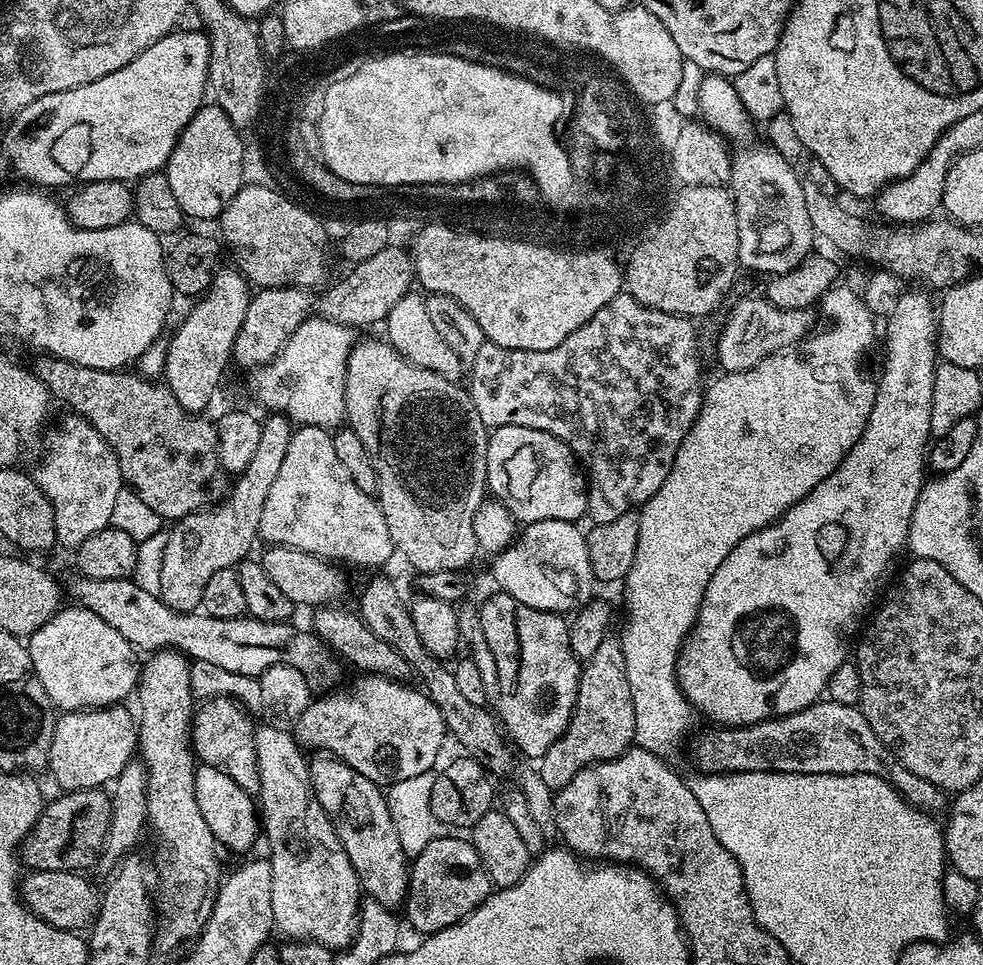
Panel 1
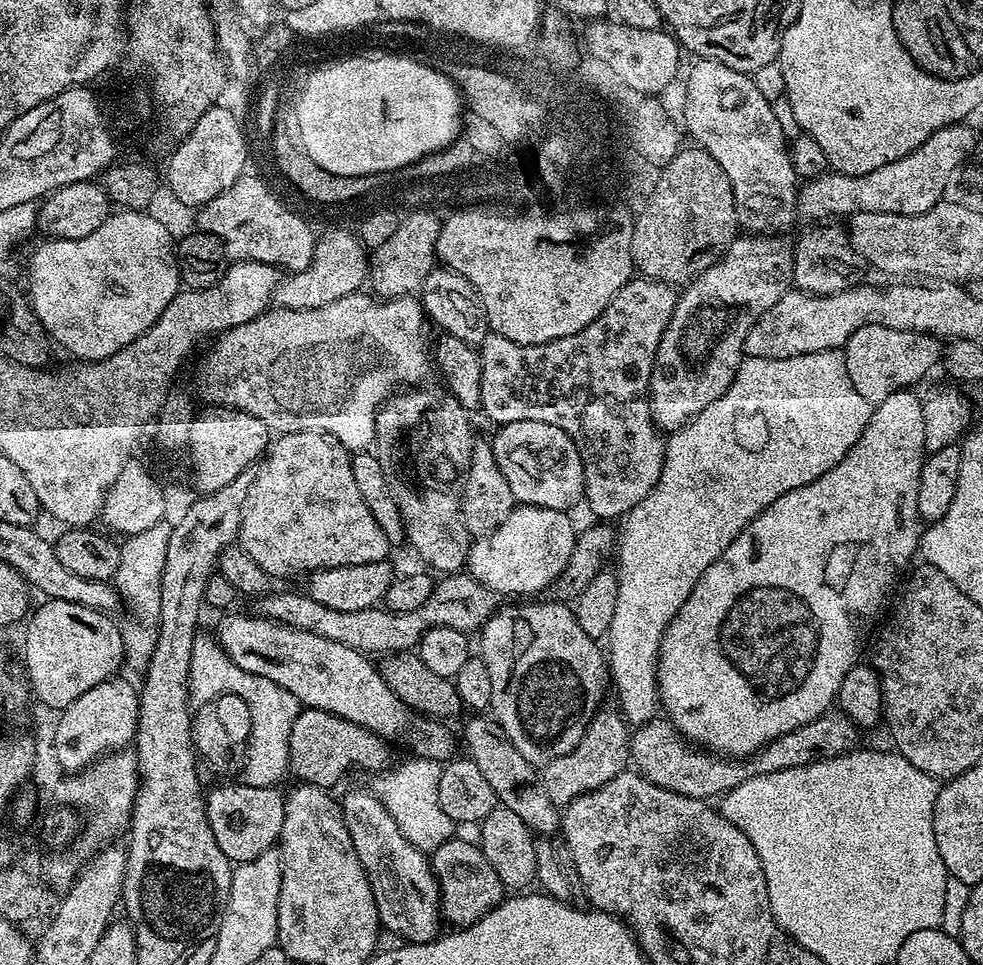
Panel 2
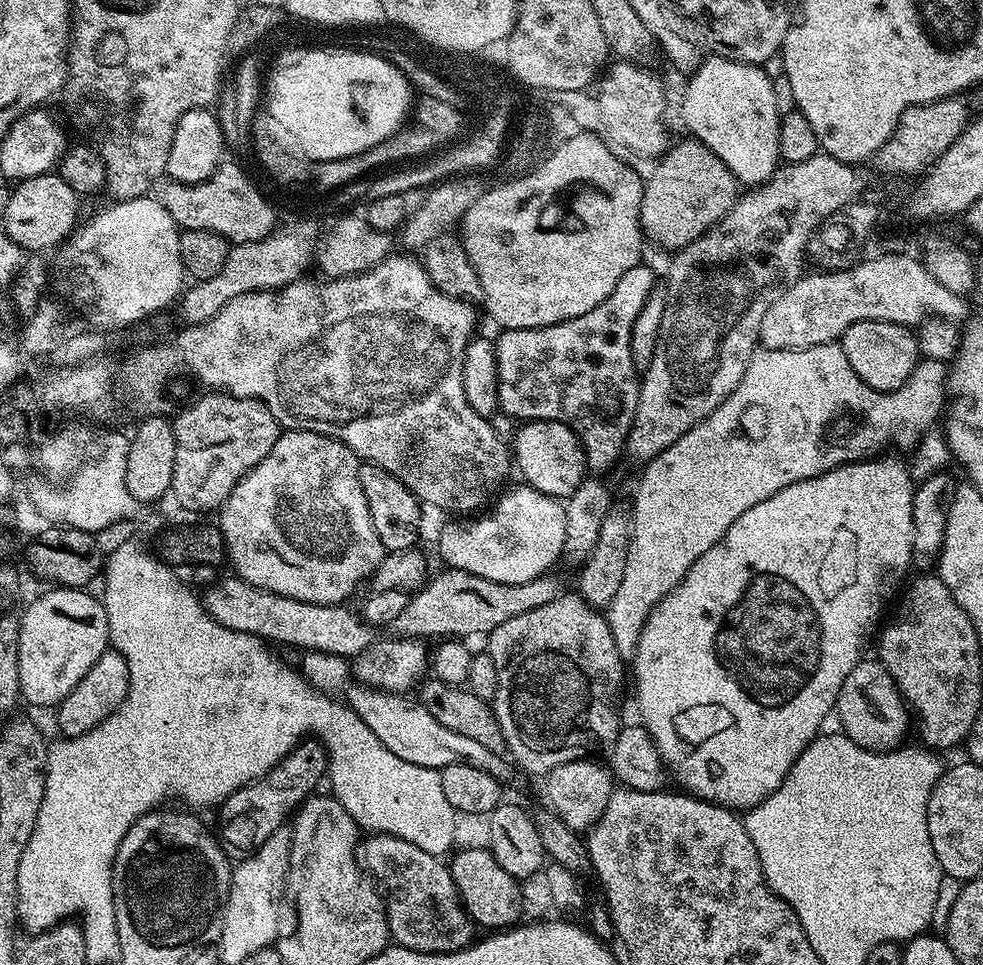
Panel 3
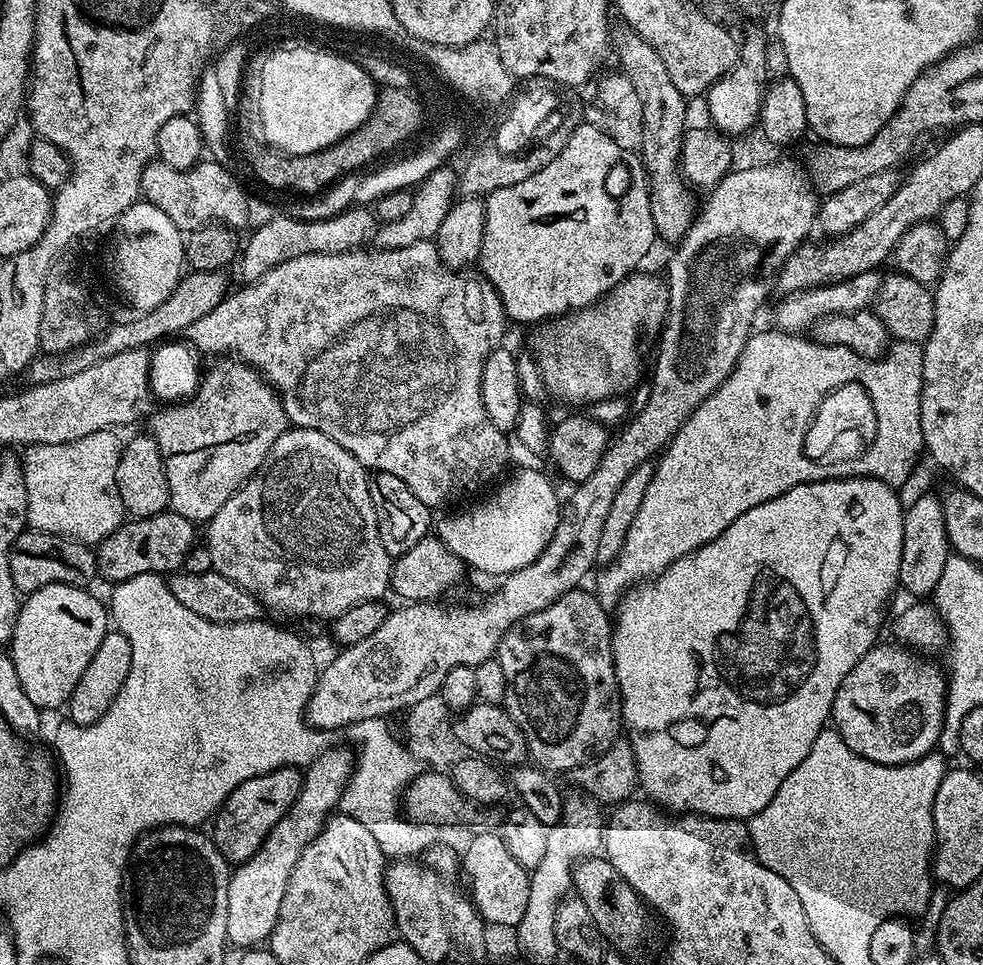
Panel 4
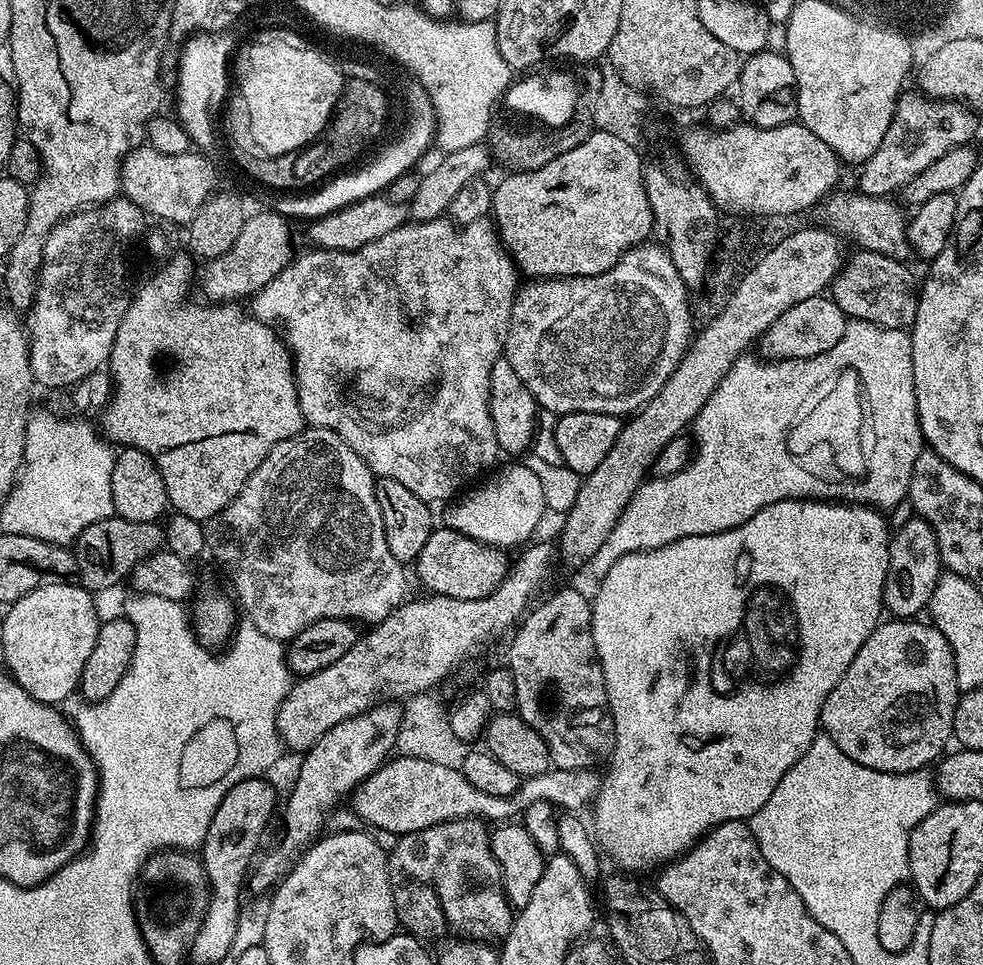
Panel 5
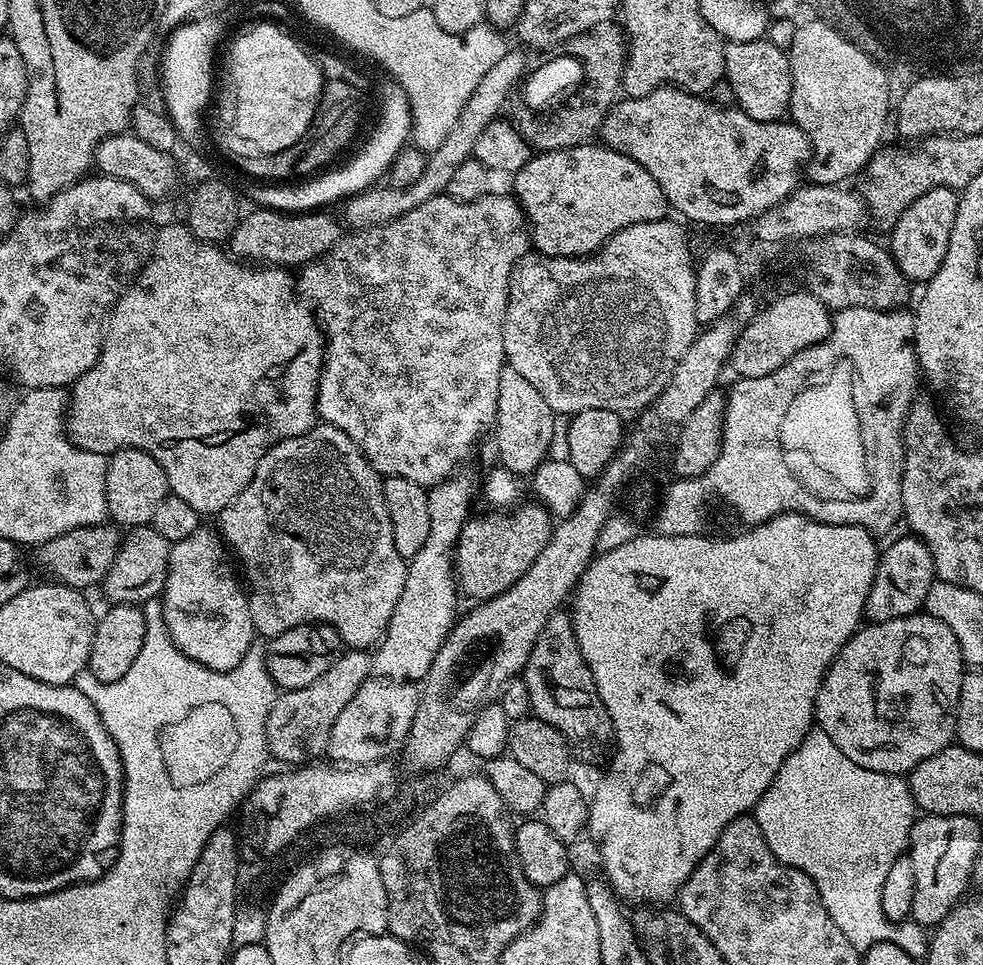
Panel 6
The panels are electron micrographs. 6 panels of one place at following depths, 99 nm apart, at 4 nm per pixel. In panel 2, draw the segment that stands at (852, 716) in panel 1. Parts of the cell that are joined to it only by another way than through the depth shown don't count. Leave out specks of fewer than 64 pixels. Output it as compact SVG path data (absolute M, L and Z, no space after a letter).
M829 710L814 718L814 722L806 722L806 726L798 726L798 730L782 734L782 738L774 738L754 754L733 758L709 752L685 740L668 719L653 718L631 733L630 760L635 771L654 782L654 786L662 786L662 790L674 790L674 794L686 794L686 798L708 802L713 799L711 796L723 797L734 786L755 776L774 774L813 764L825 756L840 756L844 752L851 752L857 747L856 739L860 735L861 729L846 713Z

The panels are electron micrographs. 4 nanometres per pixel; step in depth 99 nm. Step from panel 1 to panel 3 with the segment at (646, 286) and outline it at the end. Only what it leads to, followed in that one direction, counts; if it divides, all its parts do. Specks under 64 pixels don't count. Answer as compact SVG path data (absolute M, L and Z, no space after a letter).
M688 138L689 140L682 140L677 145L671 145L663 156L655 163L652 168L656 173L654 180L645 180L644 192L643 192L643 206L640 211L640 224L641 228L645 232L645 237L656 243L666 247L672 248L671 250L679 250L684 248L688 244L692 244L698 237L704 236L717 222L721 220L733 207L738 199L740 188L738 182L733 176L733 172L726 166L724 162L713 151L710 150L704 143L700 142L695 138Z

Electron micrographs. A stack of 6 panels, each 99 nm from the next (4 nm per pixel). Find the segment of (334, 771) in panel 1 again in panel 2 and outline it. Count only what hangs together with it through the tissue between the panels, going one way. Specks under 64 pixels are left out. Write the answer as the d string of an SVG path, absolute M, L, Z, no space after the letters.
M356 788L342 796L342 807L354 850L358 850L358 862L362 862L362 870L372 887L381 925L409 944L435 940L442 932L442 913L440 887L429 857L418 851L406 834L398 830L398 822L390 818L390 810L382 806L376 793L364 788Z

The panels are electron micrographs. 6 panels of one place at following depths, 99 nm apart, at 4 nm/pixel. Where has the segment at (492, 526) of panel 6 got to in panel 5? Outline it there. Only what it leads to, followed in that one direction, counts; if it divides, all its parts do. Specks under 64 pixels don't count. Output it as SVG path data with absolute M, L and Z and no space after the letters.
M447 526L437 527L426 538L426 546L422 546L422 554L414 561L416 576L429 589L429 593L450 598L486 598L486 594L494 594L498 586L510 571L509 553L502 548L492 548L488 544L478 542L469 536L463 536Z

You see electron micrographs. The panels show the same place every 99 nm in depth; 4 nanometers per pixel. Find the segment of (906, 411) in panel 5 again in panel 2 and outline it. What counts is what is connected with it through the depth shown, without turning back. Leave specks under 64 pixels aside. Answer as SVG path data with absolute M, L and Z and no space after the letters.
M843 351L815 352L794 358L782 358L781 360L749 356L740 361L740 368L736 371L736 377L730 390L726 390L726 394L722 394L722 398L718 398L718 402L710 402L710 406L706 406L706 410L702 410L702 414L698 414L689 424L684 424L677 432L671 433L667 437L664 446L662 474L658 478L654 490L650 490L650 494L646 494L646 498L642 498L642 502L638 502L638 506L631 508L628 515L623 517L624 532L622 528L618 536L618 556L620 552L624 561L621 562L620 568L618 567L620 577L618 603L614 606L614 619L610 621L610 630L606 637L606 656L611 685L614 688L616 686L617 690L620 691L618 707L629 725L645 724L657 715L660 708L660 691L656 685L656 663L660 653L662 634L666 630L666 626L678 614L678 610L686 602L686 598L690 598L690 590L694 590L700 575L723 554L726 546L730 546L730 542L734 542L734 538L738 538L740 531L751 520L758 518L758 514L762 514L762 510L766 510L766 506L770 506L782 494L822 478L822 474L826 474L828 467L842 462L842 458L846 458L846 454L852 449L854 441L860 437L862 430L868 425L871 413L872 408L866 402L866 398L862 398L860 391L850 382L850 374L846 370Z

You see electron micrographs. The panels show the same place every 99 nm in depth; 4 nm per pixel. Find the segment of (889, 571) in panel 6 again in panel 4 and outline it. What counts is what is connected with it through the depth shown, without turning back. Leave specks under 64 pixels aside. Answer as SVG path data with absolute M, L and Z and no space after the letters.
M929 494L919 499L911 508L904 510L899 587L905 588L912 598L931 597L938 586L938 578L942 578L942 570L946 567L949 555L944 502L939 495Z

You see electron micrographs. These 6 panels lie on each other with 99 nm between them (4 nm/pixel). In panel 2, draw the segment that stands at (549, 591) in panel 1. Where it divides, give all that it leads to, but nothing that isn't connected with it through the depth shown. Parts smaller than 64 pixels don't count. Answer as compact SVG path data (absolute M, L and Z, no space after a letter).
M520 504L513 508L510 518L502 526L496 528L489 536L481 536L471 541L466 563L467 575L485 584L501 597L512 595L512 598L532 598L535 592L543 593L566 570L566 562L570 562L570 550L574 550L577 525L572 525L568 512L559 512L549 508L539 508L529 504Z

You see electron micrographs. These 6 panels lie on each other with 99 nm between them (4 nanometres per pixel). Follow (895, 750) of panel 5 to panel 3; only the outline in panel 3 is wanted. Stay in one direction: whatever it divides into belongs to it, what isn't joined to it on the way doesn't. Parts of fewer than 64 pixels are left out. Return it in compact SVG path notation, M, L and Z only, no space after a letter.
M876 658L861 660L850 674L846 674L846 682L842 682L842 690L836 699L834 716L840 719L839 727L845 736L858 742L858 746L875 752L899 749L905 743L908 728L910 732L910 709L896 689L892 675Z

